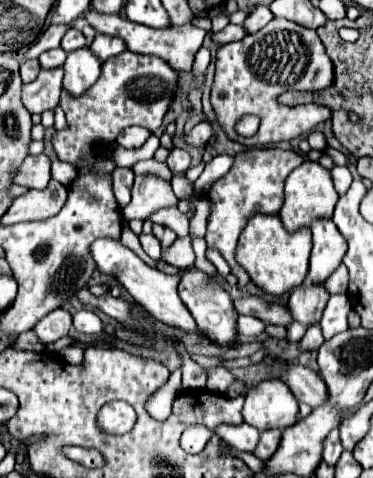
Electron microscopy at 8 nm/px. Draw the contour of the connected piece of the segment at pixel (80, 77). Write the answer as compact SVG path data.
M85 46L67 54L63 70L63 88L75 96L81 96L99 78L101 60L97 54L91 52L91 48Z

